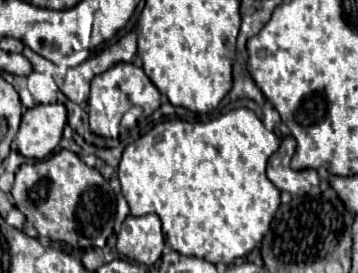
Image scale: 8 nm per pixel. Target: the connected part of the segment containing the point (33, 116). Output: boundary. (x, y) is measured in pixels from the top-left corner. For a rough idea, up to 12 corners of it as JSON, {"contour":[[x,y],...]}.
{"contour":[[63,103],[27,109],[17,133],[21,155],[47,159],[59,145]]}

